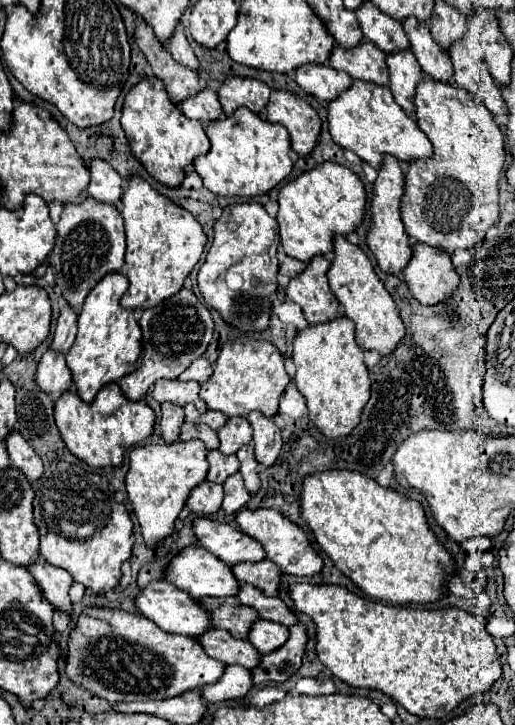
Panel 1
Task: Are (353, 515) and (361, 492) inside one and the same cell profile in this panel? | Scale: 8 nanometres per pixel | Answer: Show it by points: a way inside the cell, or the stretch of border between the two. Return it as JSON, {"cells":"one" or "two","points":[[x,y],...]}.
{"cells":"one","points":[[357,503]]}

